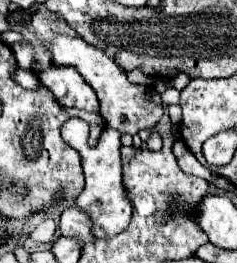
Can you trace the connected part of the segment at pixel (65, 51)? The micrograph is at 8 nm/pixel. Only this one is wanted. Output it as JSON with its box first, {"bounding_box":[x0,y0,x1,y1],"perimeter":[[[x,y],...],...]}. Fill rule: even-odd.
{"bounding_box":[46,36,164,136],"perimeter":[[[54,36],[54,40],[46,46],[46,52],[50,56],[50,62],[54,66],[72,66],[80,72],[80,76],[94,86],[98,100],[100,100],[100,114],[106,120],[106,124],[120,134],[134,136],[142,128],[152,128],[164,114],[160,94],[152,86],[142,84],[130,84],[126,80],[126,72],[118,68],[118,64],[108,58],[102,50],[96,50],[94,46],[86,44],[78,36]]]}

